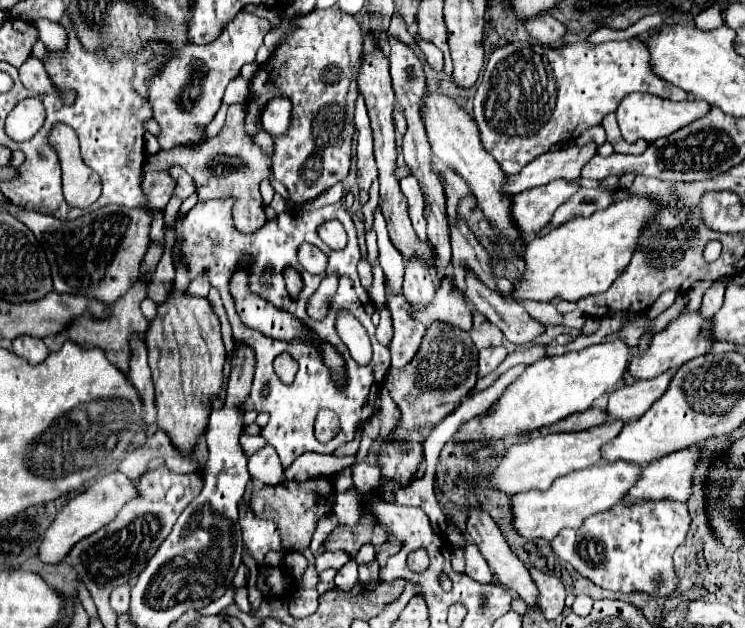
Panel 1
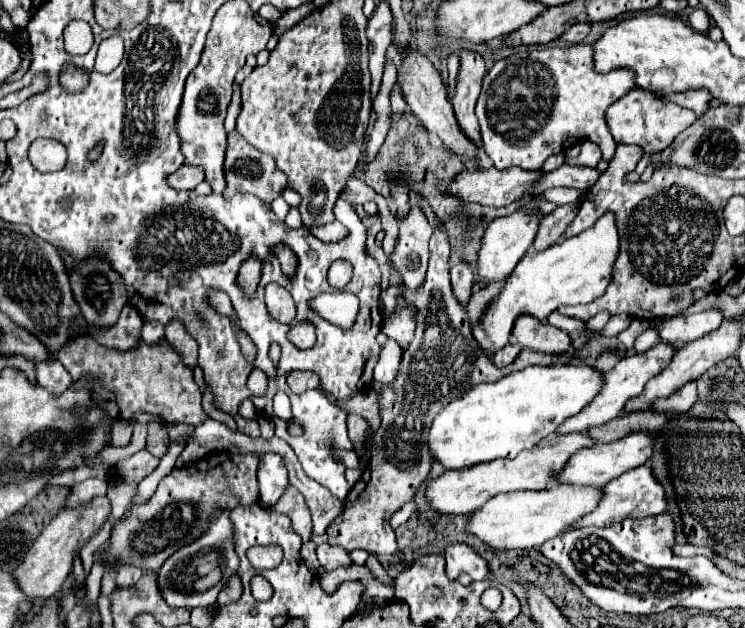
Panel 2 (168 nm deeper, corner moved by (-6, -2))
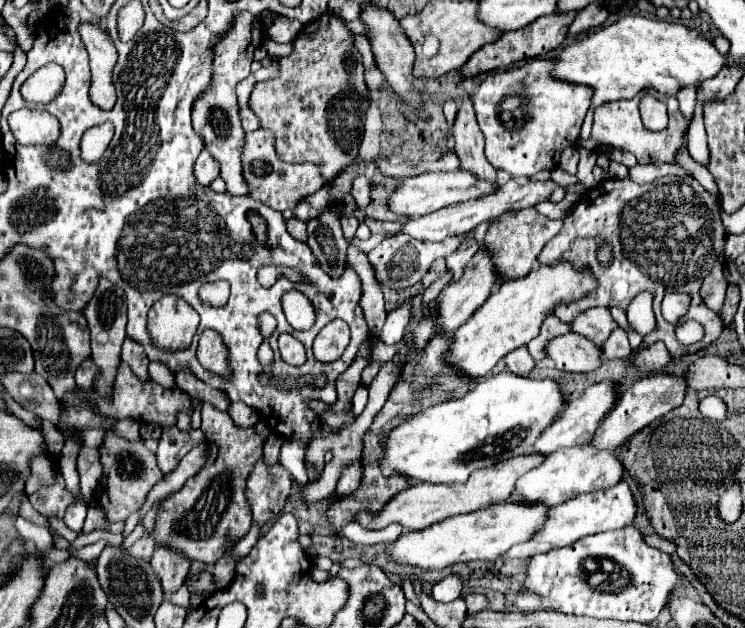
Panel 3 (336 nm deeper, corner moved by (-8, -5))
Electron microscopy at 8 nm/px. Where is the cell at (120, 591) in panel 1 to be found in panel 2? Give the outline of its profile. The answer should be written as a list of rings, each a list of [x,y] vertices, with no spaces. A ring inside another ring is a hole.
[[[122,567],[118,569],[118,577],[116,577],[116,585],[120,589],[128,589],[134,587],[134,583],[142,577],[142,571],[138,571],[138,567]]]

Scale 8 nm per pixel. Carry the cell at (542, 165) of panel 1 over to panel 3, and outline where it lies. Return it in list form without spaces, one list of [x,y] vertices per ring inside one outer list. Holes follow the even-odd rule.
[[[458,168],[454,172],[426,172],[420,174],[416,178],[408,178],[402,182],[402,186],[390,196],[390,208],[398,214],[406,214],[410,218],[414,216],[426,216],[432,214],[444,206],[452,206],[452,204],[460,204],[466,200],[478,200],[482,196],[494,194],[496,192],[496,182],[488,182],[488,180],[480,180],[476,178],[472,172]]]

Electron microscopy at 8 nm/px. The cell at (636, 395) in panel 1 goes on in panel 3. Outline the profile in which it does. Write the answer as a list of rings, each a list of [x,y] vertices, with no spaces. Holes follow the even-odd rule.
[[[708,395],[703,398],[699,404],[699,411],[704,418],[708,420],[716,420],[716,422],[722,422],[728,418],[728,406],[715,395]],[[706,406],[706,408],[704,408]],[[710,406],[710,408],[708,408]]]

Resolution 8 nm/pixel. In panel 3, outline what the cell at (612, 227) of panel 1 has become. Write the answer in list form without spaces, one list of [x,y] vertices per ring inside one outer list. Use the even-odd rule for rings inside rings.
[[[560,260],[554,266],[540,266],[538,270],[530,270],[524,278],[506,280],[498,286],[490,298],[480,306],[466,324],[462,324],[454,334],[452,350],[446,360],[454,364],[460,372],[470,378],[486,376],[494,364],[504,358],[508,352],[528,344],[538,336],[542,322],[546,316],[554,312],[558,304],[570,304],[586,298],[598,288],[598,282],[590,270],[576,270],[572,262]]]

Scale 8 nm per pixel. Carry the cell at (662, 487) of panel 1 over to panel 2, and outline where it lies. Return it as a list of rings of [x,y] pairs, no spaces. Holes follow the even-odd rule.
[[[642,465],[638,469],[630,469],[626,473],[622,473],[620,477],[616,477],[614,481],[610,481],[608,485],[602,487],[602,499],[598,503],[598,509],[594,509],[590,515],[584,515],[582,519],[578,519],[578,523],[574,523],[572,529],[578,527],[608,527],[616,521],[622,521],[626,517],[654,517],[664,513],[666,509],[666,497],[664,497],[664,489],[662,485],[654,479],[652,469],[648,465]]]

